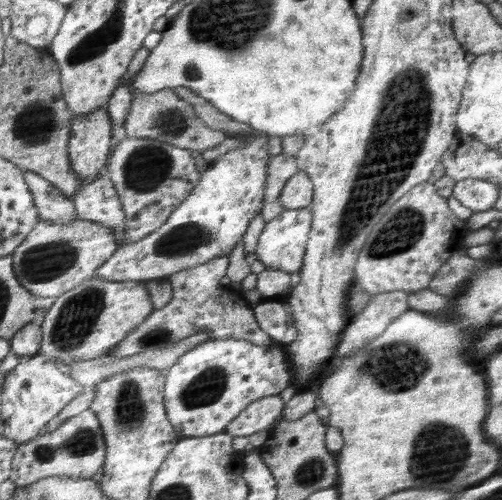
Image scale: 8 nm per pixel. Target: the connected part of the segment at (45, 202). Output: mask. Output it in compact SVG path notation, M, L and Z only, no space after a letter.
M25 171L25 183L29 185L36 200L40 221L67 225L78 217L73 200L66 197L60 189L53 187L44 177Z

